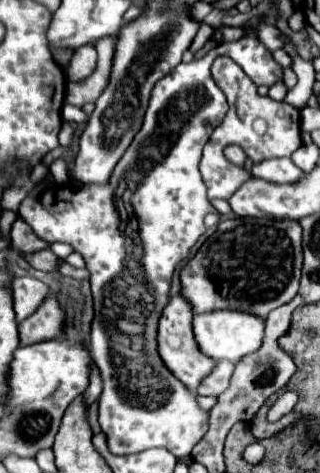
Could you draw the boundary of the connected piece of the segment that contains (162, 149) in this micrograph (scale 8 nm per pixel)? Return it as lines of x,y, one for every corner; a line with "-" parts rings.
261,18
249,22
249,36
235,42
221,42
201,60
191,60
189,64
181,62
171,74
155,84
143,126
117,162
107,184
85,184
81,188
53,184
45,186
37,198
27,196
19,206
21,218
39,238
47,242
67,242
83,256
85,268
89,270
95,312
89,334
89,352
103,380
99,424
101,432
107,436
111,454
137,454
149,448
165,448
173,456
189,456
193,446
207,432
209,412
199,408
197,396
171,374
159,356
157,324
169,302
171,278
177,264
189,256
193,244
207,230
203,222
207,212
215,212
199,174
201,150
229,110
225,94
211,76
213,60
217,56
229,56
257,86
273,86
283,76
283,68
273,60
271,52
253,36
257,24
261,24

